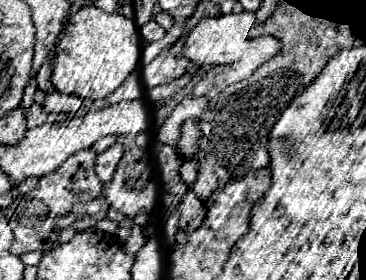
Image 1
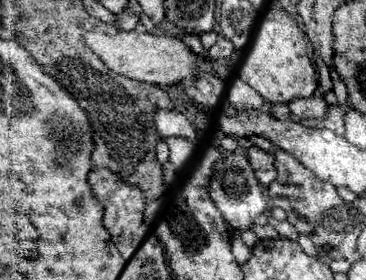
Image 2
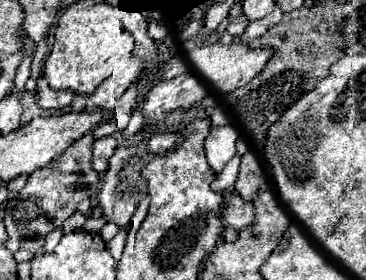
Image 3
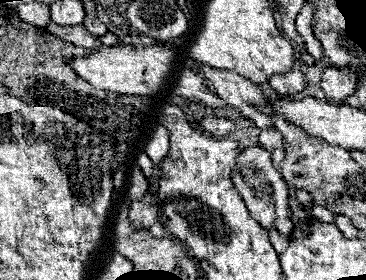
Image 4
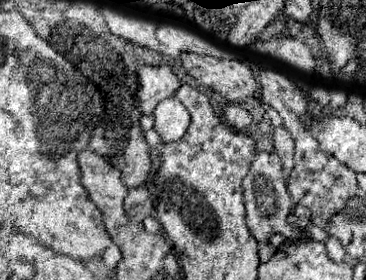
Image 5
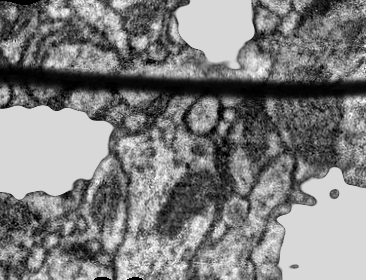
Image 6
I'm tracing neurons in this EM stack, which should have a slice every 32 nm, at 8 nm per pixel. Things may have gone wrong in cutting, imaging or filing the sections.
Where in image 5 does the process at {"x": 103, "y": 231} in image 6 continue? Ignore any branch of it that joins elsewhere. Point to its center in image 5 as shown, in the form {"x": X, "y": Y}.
{"x": 268, "y": 203}

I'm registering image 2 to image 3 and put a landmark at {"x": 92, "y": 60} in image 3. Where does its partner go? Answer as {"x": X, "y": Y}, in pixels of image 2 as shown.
{"x": 269, "y": 69}

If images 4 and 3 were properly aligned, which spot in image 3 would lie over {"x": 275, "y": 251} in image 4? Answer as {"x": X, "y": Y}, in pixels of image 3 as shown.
{"x": 121, "y": 256}

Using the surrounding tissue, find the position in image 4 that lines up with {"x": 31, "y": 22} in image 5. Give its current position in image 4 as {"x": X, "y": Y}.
{"x": 4, "y": 86}

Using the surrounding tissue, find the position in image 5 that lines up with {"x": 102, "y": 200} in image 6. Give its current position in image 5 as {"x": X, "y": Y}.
{"x": 269, "y": 200}

